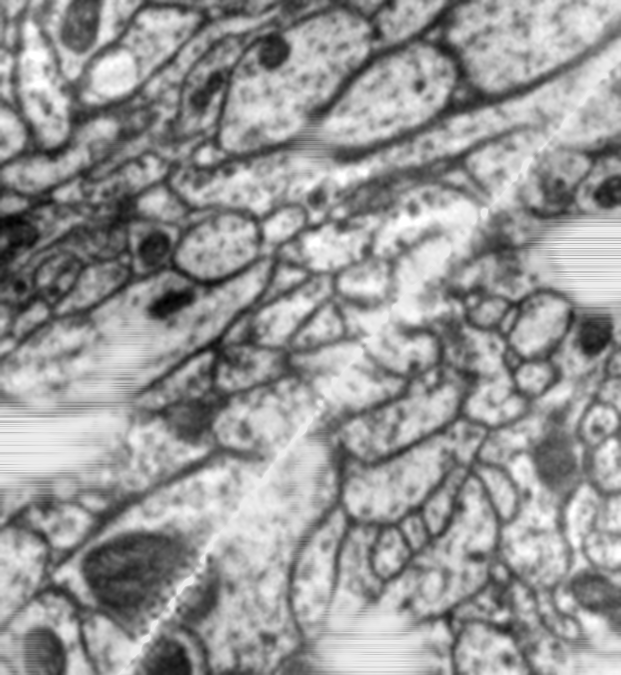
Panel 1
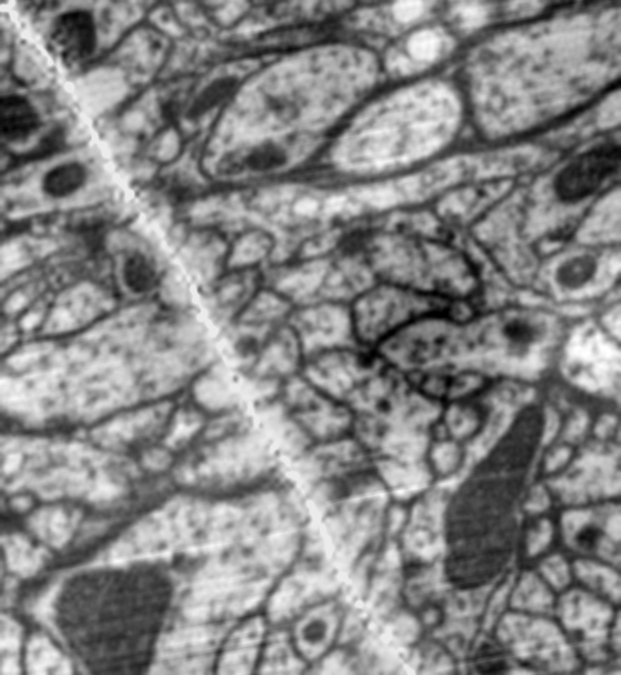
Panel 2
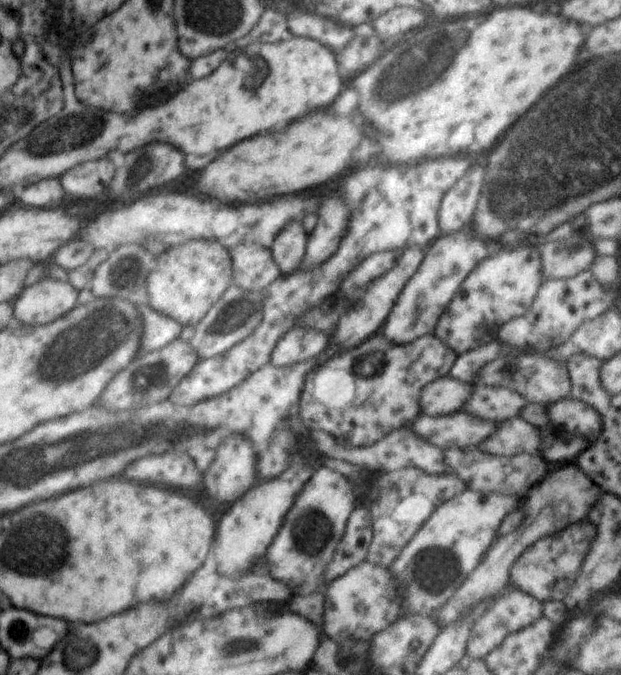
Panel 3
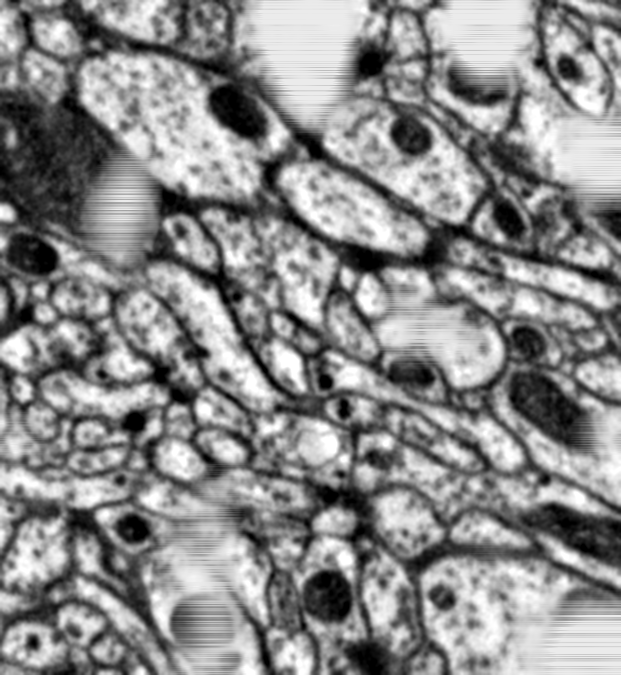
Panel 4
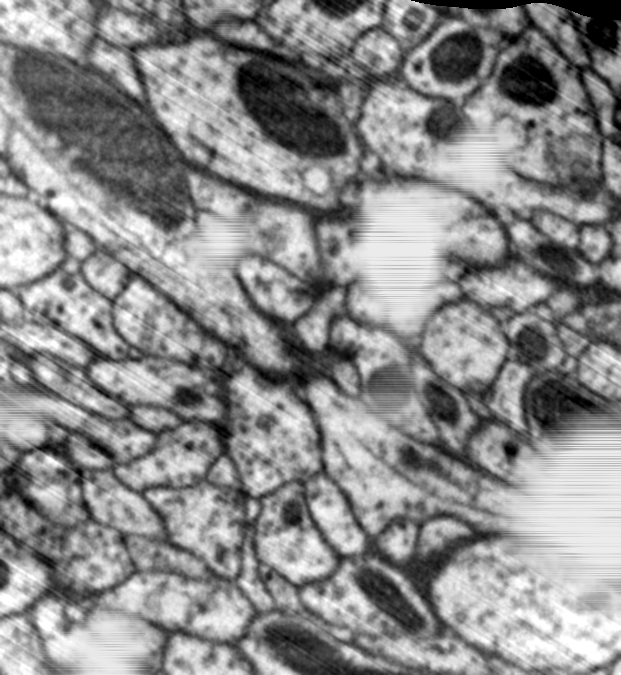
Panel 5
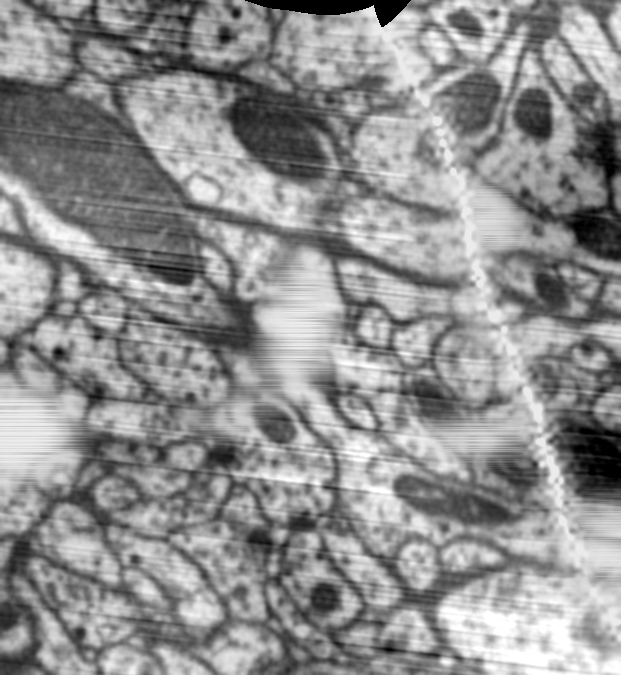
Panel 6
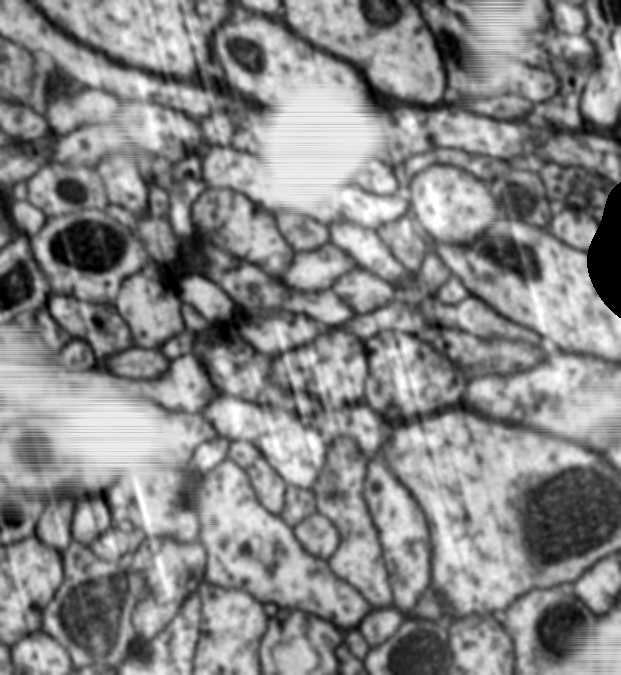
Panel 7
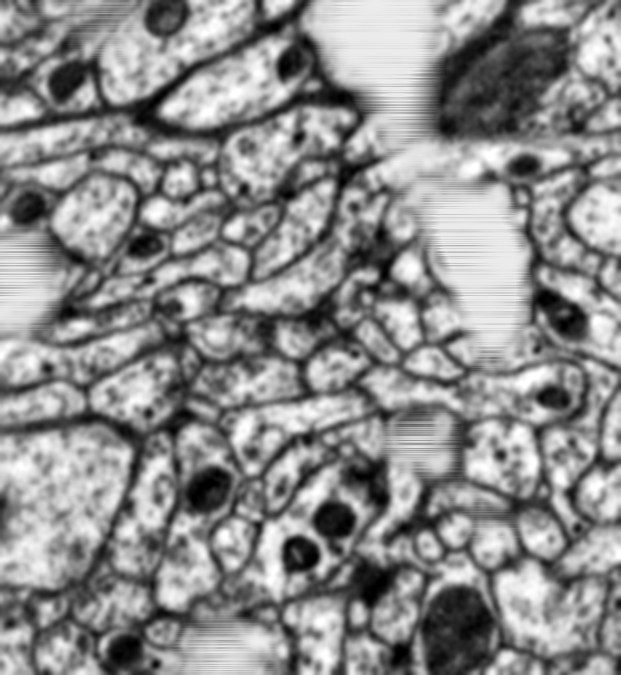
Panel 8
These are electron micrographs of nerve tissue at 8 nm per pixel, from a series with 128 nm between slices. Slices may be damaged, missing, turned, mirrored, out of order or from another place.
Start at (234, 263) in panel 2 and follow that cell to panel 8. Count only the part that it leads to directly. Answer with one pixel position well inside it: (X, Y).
(181, 179)

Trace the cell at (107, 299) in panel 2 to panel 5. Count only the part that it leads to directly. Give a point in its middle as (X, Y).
(606, 371)

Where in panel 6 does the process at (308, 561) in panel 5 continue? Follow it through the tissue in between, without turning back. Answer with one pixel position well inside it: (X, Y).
(328, 601)

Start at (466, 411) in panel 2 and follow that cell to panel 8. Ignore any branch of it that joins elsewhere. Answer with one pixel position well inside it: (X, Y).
(400, 315)

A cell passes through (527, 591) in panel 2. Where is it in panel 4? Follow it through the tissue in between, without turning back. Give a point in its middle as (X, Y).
(79, 626)

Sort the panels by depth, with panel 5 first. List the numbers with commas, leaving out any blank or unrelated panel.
5, 6, 3, 4, 8, 7, 1, 2

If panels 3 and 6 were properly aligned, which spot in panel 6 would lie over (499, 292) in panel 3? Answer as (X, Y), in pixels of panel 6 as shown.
(160, 343)

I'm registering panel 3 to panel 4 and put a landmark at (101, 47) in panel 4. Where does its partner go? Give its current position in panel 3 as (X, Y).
(575, 2)

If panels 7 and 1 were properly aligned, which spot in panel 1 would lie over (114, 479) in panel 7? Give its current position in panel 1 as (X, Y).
(592, 486)

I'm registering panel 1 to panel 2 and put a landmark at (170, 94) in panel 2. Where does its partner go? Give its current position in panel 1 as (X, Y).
(182, 74)

